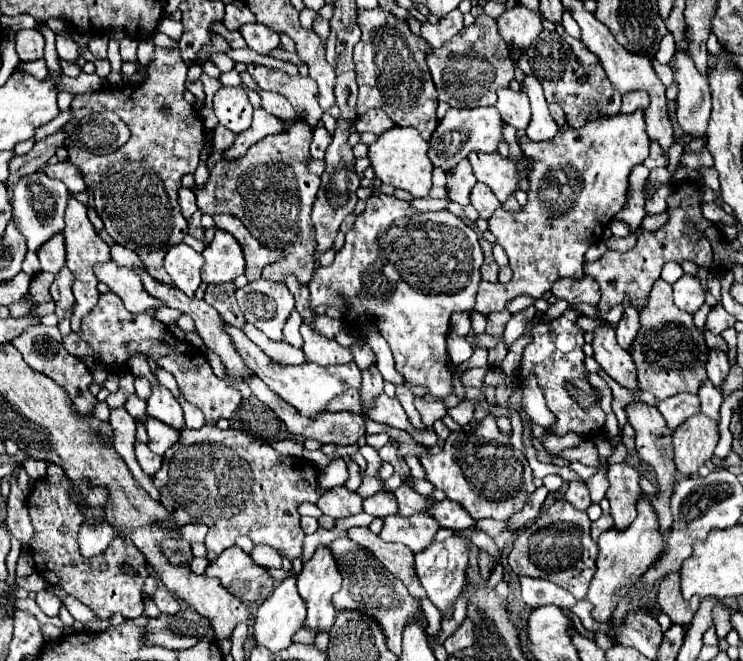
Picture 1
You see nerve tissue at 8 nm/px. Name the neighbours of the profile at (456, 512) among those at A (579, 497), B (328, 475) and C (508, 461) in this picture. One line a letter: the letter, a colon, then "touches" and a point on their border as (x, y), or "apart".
A: apart
B: apart
C: touches (462, 507)

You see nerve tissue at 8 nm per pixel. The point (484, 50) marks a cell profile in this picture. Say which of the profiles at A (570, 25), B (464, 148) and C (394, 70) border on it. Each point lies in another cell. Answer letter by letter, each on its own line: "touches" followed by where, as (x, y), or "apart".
A: apart
B: touches (459, 108)
C: touches (429, 74)

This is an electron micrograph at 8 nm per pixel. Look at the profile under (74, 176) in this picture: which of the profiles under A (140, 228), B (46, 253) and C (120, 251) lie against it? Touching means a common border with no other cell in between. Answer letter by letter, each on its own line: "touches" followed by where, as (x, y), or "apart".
A: touches (78, 171)
B: apart
C: apart

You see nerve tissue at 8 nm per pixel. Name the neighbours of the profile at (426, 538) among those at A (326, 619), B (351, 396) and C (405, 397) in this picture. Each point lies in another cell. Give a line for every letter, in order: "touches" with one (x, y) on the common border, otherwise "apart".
A: apart
B: apart
C: apart

